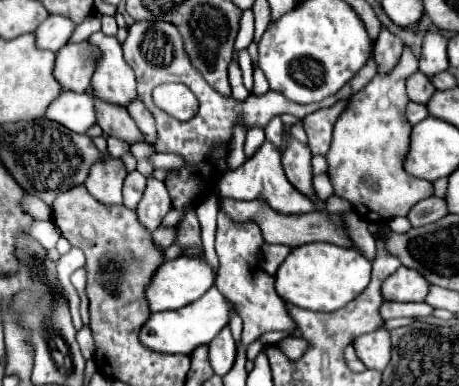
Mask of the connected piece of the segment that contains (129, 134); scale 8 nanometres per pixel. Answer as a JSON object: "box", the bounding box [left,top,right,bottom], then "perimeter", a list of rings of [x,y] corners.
{"box":[87,89,141,143],"perimeter":[[[91,89],[87,91],[91,95],[91,99],[95,101],[95,115],[97,115],[97,123],[101,125],[105,135],[111,137],[119,137],[127,143],[141,139],[141,131],[137,129],[135,121],[131,119],[131,115],[127,113],[127,109],[119,109],[119,105],[107,105],[107,101],[99,101]]]}

